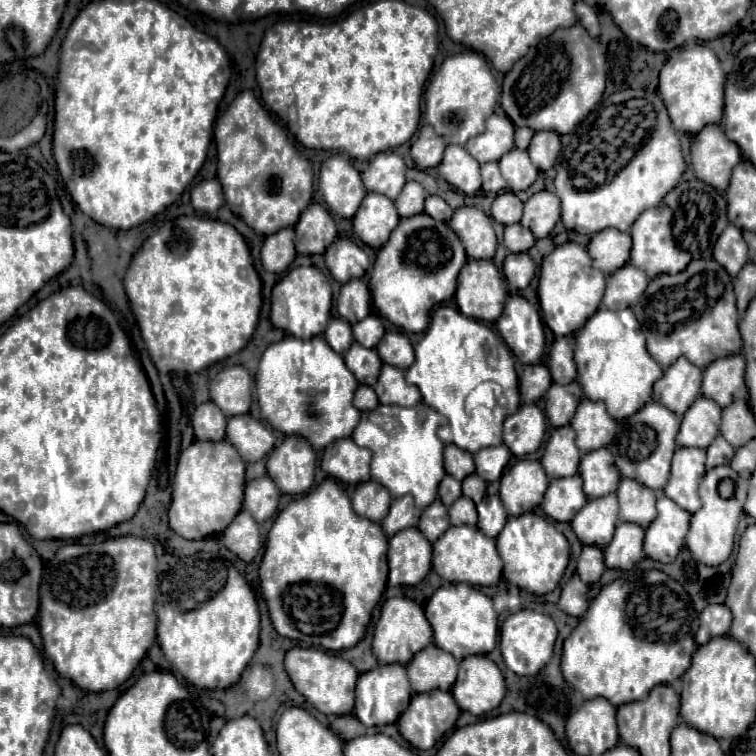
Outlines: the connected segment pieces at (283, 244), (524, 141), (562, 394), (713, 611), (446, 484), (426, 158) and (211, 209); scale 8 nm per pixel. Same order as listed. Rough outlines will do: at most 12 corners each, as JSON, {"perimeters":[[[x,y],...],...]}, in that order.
{"perimeters":[[[293,229],[265,239],[261,263],[271,273],[283,273],[295,259]],[[515,129],[515,147],[527,149],[533,129]],[[553,383],[545,411],[553,427],[569,425],[583,393]],[[707,605],[695,633],[705,645],[727,635],[733,615],[725,605]],[[447,475],[439,485],[439,499],[449,507],[461,497],[461,483]],[[431,125],[419,131],[411,157],[421,169],[437,167],[445,141]],[[217,179],[199,183],[191,191],[191,205],[213,215],[223,205]]]}

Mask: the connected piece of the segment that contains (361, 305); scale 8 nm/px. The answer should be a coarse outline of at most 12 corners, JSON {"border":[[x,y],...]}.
{"border":[[361,279],[341,287],[337,311],[355,325],[369,315],[369,287]]}

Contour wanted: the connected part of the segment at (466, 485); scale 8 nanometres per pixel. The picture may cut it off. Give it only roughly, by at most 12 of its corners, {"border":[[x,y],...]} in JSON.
{"border":[[475,473],[463,479],[463,495],[479,503],[487,483]]}

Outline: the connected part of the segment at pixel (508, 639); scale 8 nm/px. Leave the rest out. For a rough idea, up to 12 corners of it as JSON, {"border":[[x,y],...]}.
{"border":[[531,609],[501,627],[507,669],[537,675],[549,663],[557,627]]}

